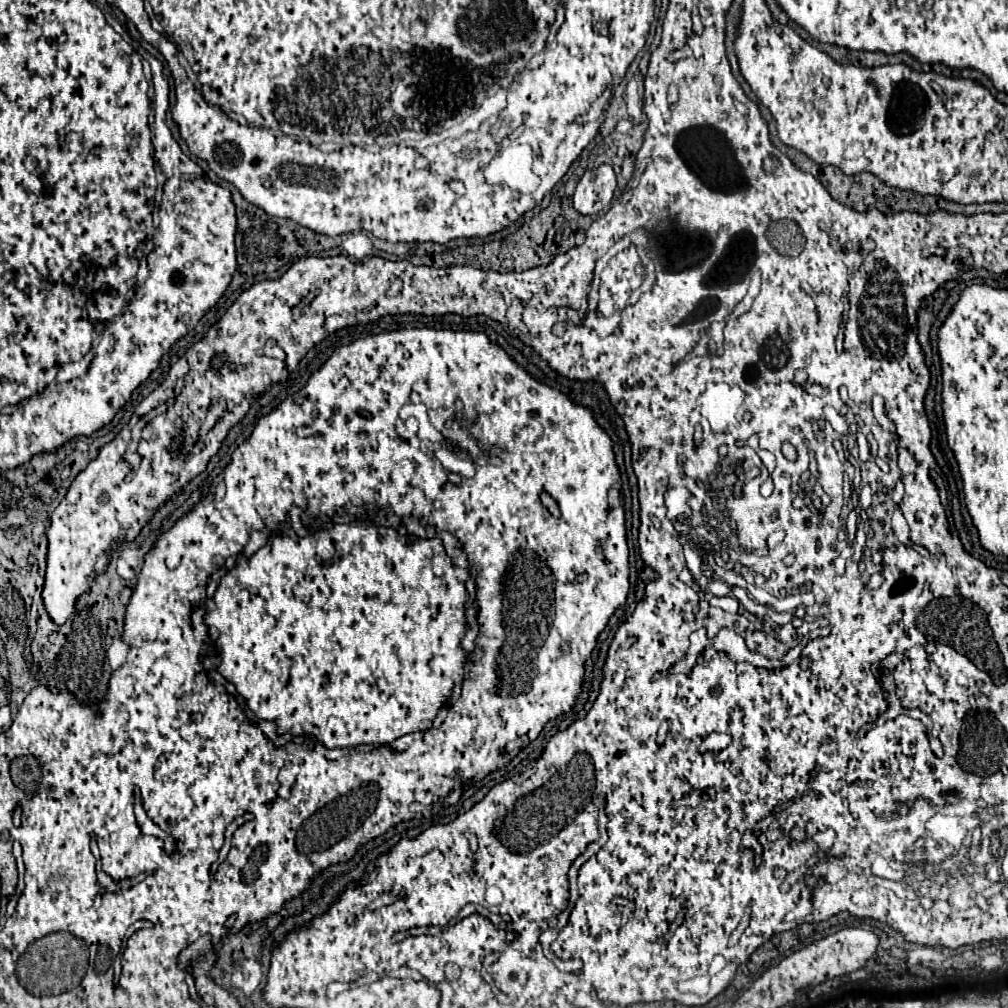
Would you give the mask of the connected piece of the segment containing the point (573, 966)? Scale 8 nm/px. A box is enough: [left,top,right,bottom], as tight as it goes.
[545,950,583,974]

